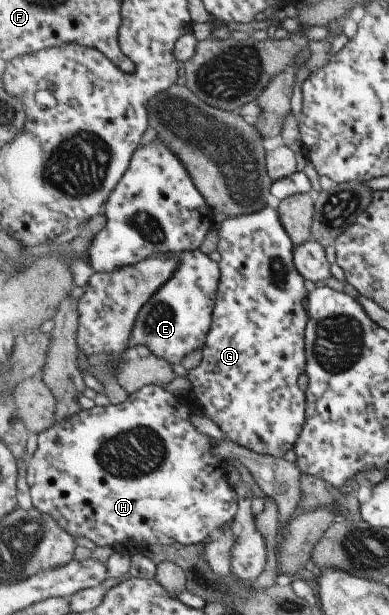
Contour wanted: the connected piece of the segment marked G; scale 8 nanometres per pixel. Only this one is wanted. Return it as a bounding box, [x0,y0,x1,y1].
[188,206,309,457]

